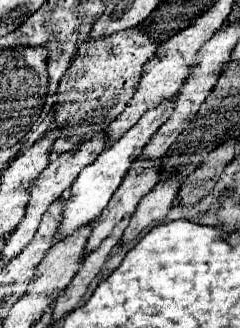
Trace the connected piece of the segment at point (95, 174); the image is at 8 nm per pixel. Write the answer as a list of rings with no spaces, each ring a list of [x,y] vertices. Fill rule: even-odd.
[[[173,98],[171,100],[163,100],[163,104],[147,110],[143,114],[143,118],[127,132],[121,136],[119,142],[111,144],[111,148],[105,148],[101,152],[101,156],[87,168],[81,170],[81,174],[77,176],[77,180],[73,182],[71,186],[71,198],[65,202],[65,212],[63,212],[63,218],[61,218],[61,226],[59,226],[59,234],[57,234],[57,240],[63,240],[65,236],[73,234],[77,228],[93,222],[101,212],[103,208],[109,204],[111,196],[115,194],[115,190],[119,188],[119,184],[123,182],[131,162],[135,162],[135,158],[143,152],[143,148],[147,146],[147,142],[151,140],[151,136],[159,130],[159,126],[171,116],[173,112]]]

